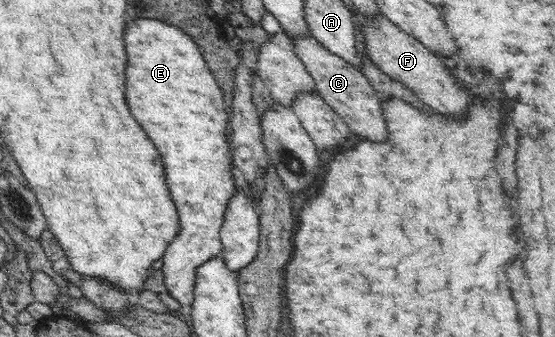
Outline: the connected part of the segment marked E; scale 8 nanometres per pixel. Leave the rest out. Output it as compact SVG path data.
M135 19L127 23L125 29L125 49L127 49L127 83L125 83L125 95L129 109L133 117L139 121L139 125L149 133L149 139L155 143L159 155L165 163L165 177L167 187L173 197L173 203L177 205L180 220L180 232L177 232L173 243L165 251L162 257L164 284L185 313L191 311L194 300L195 271L202 263L221 256L222 241L221 227L228 208L229 200L236 192L239 177L231 177L231 157L227 147L227 121L229 113L223 103L223 93L219 85L215 83L213 75L207 71L207 65L197 49L197 45L177 27L165 25L161 21L153 19Z

